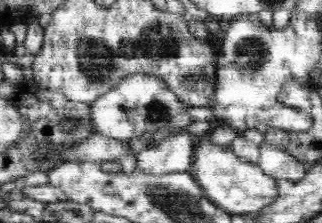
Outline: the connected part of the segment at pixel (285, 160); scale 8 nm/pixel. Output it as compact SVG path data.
M264 143L260 147L257 164L273 178L298 180L303 177L306 165L298 161L293 155L282 151L272 144Z

